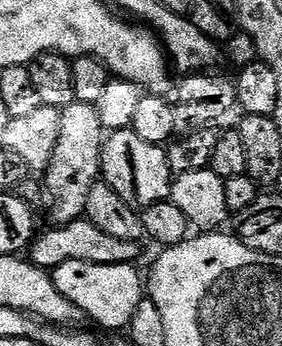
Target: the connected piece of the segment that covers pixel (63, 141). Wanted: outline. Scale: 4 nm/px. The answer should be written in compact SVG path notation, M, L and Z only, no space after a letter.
M75 100L60 110L58 143L54 143L54 155L42 173L44 194L47 197L46 212L52 216L53 226L79 221L84 217L86 195L90 195L90 187L102 177L100 160L105 136L106 131L94 105Z

